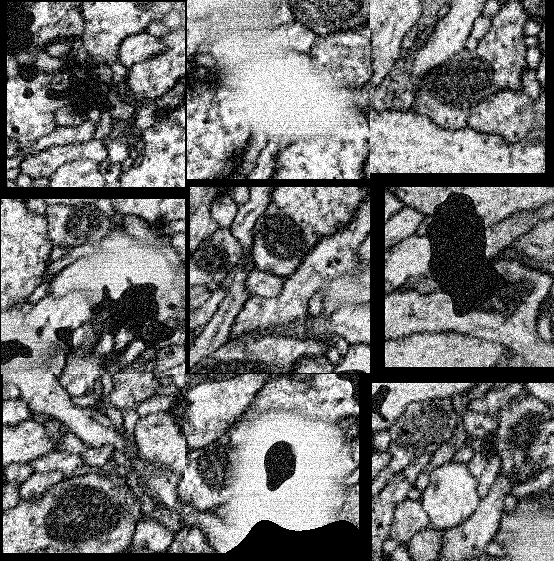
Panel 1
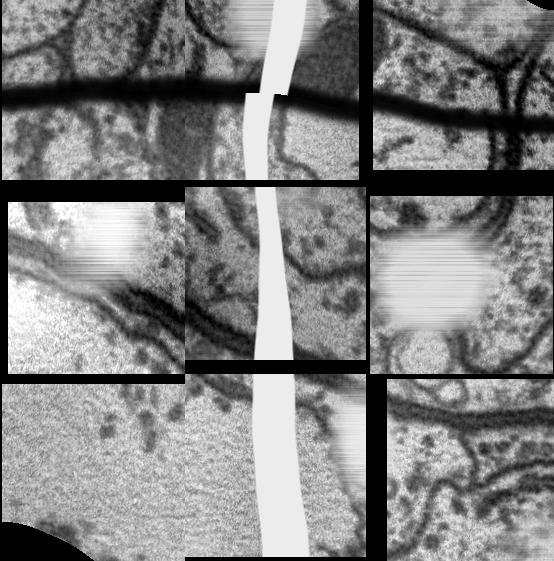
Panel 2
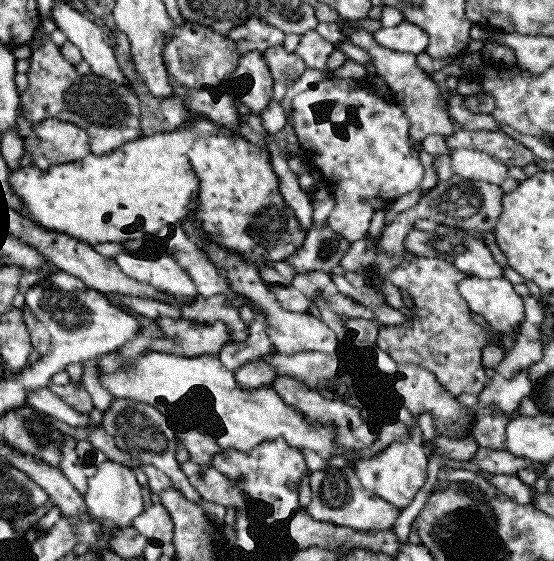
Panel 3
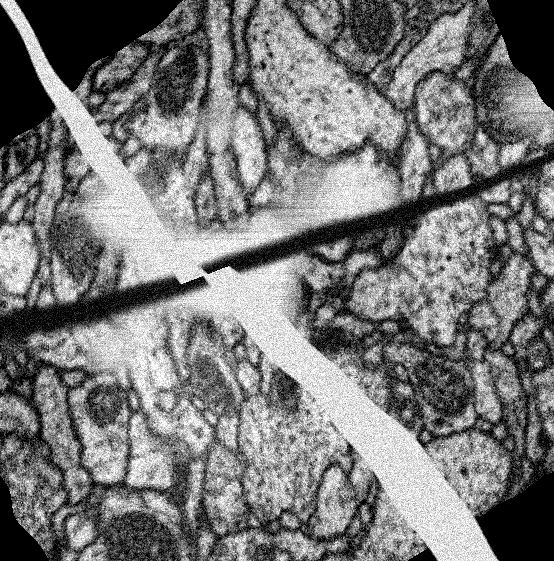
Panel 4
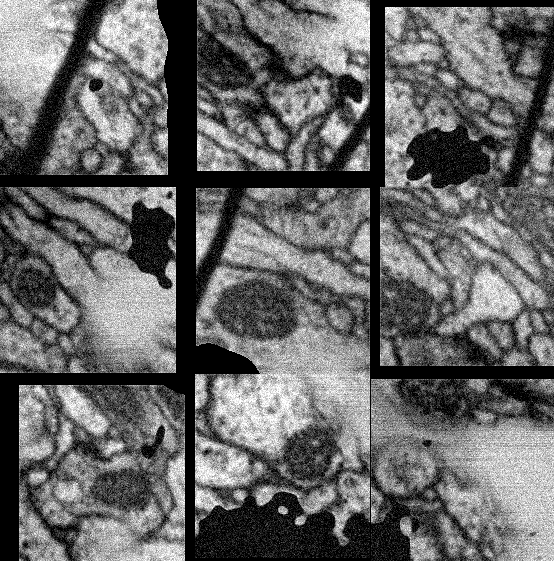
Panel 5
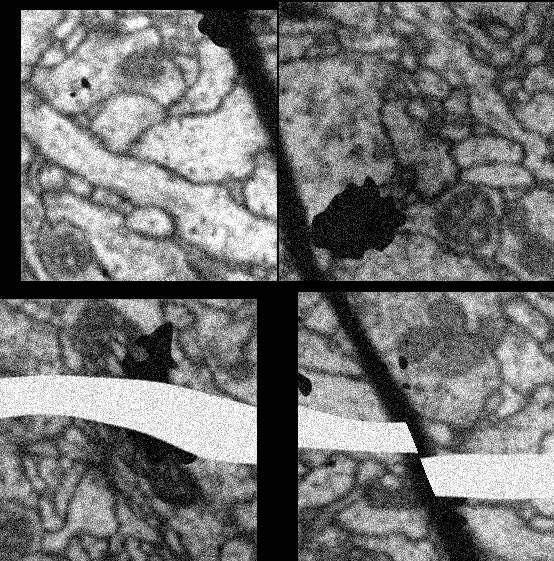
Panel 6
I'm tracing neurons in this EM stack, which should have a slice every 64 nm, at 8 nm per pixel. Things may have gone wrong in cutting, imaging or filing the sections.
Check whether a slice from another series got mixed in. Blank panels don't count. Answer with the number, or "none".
2

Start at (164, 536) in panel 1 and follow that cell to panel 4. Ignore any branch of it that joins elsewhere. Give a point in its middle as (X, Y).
(80, 530)

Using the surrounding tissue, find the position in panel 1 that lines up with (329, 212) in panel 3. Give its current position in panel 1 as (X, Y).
(219, 223)

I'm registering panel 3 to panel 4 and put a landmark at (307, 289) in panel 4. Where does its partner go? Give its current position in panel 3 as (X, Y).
(313, 272)

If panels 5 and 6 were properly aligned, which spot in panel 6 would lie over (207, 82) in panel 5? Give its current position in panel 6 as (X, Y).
(162, 501)

